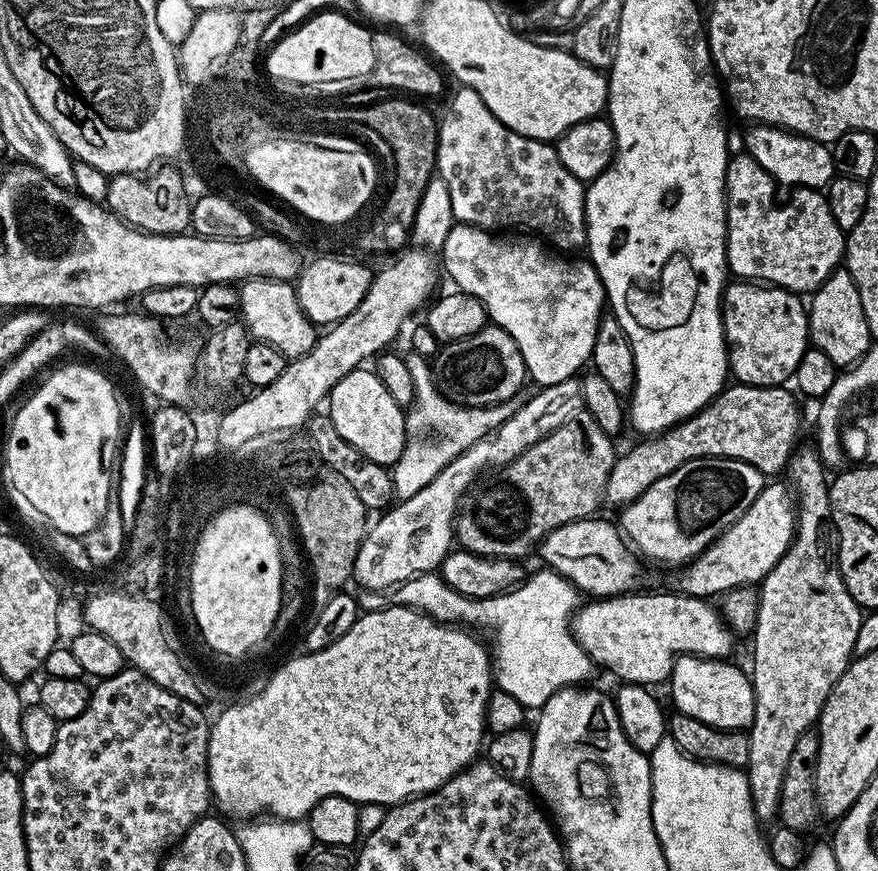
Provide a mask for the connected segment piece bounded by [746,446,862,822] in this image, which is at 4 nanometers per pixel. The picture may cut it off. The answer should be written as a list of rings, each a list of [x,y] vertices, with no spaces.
[[[809,446],[797,447],[792,453],[792,457],[788,460],[786,469],[787,479],[790,481],[790,487],[794,493],[796,502],[796,533],[792,536],[790,546],[786,550],[786,554],[782,554],[782,558],[778,562],[778,566],[774,566],[774,570],[770,570],[770,574],[766,574],[766,578],[760,581],[758,585],[758,599],[760,605],[756,611],[756,627],[750,633],[752,639],[752,668],[750,667],[750,675],[752,677],[752,689],[756,695],[756,705],[754,706],[754,722],[751,728],[747,729],[748,741],[750,742],[750,762],[746,769],[748,781],[750,782],[750,790],[752,791],[752,801],[754,802],[754,810],[756,818],[761,822],[767,820],[775,821],[780,810],[780,791],[782,790],[782,778],[786,774],[786,765],[790,763],[790,754],[794,754],[794,742],[798,742],[798,738],[802,738],[802,734],[809,731],[819,721],[820,711],[824,709],[826,698],[830,698],[830,690],[834,690],[834,686],[838,682],[838,678],[842,678],[842,674],[848,668],[850,661],[854,656],[854,642],[858,638],[858,630],[862,619],[862,609],[857,604],[855,598],[850,594],[850,590],[846,590],[844,579],[840,573],[838,563],[838,544],[834,539],[834,529],[832,527],[832,511],[830,510],[830,483],[829,469],[824,467],[822,458],[819,456],[815,447]]]

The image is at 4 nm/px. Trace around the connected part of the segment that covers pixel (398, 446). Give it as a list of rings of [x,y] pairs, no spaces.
[[[364,366],[357,368],[332,387],[326,401],[326,413],[333,420],[338,434],[350,446],[356,447],[362,455],[376,464],[392,466],[402,454],[406,443],[406,412],[401,404],[390,398],[379,375],[375,371],[367,372],[366,369]]]

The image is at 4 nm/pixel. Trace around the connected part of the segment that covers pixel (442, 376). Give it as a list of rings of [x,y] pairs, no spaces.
[[[489,323],[468,340],[445,343],[430,360],[433,382],[444,397],[466,407],[486,407],[506,402],[526,383],[518,342],[497,324]]]

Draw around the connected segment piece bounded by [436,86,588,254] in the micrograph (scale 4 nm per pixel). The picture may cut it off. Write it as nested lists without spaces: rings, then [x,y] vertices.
[[[457,89],[448,113],[439,121],[436,137],[438,176],[450,190],[453,221],[485,230],[529,228],[537,232],[532,233],[537,237],[545,236],[540,238],[553,249],[568,254],[575,253],[575,248],[583,249],[588,227],[584,221],[586,188],[582,181],[562,166],[551,143],[531,140],[510,130],[474,89]]]

